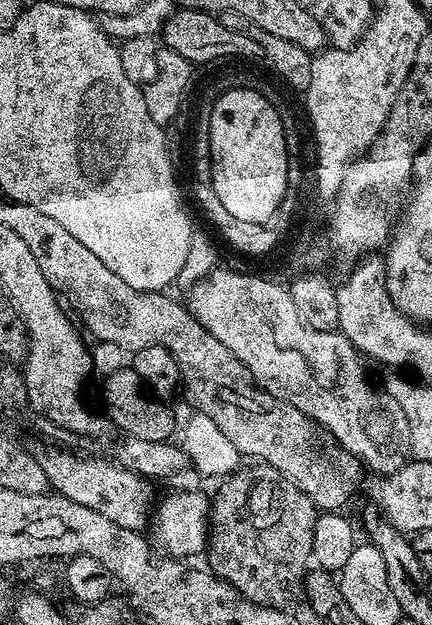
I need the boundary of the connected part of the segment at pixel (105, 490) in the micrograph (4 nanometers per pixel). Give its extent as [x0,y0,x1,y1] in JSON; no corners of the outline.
[37,448,154,531]

